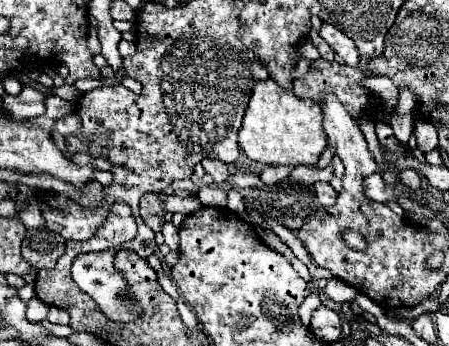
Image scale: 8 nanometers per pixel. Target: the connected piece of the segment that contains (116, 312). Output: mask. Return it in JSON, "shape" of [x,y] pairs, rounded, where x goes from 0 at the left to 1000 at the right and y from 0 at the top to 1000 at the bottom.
{"shape":[[[247,720],[220,725],[220,731],[185,731],[180,743],[167,743],[167,766],[158,772],[163,812],[176,824],[185,847],[194,847],[225,899],[238,905],[247,928],[269,928],[269,934],[296,934],[314,916],[314,882],[296,864],[287,864],[287,824],[276,798],[258,780],[252,766],[252,737]]]}

